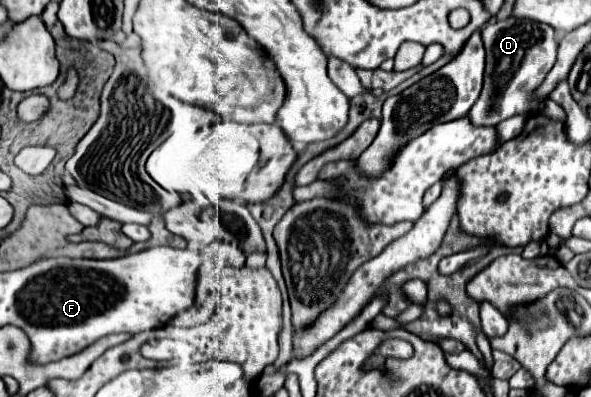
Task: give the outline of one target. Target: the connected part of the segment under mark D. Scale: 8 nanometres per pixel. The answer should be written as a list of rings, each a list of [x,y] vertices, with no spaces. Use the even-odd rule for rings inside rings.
[[[508,17],[504,21],[496,21],[484,27],[482,31],[484,47],[486,47],[486,71],[484,71],[484,87],[482,93],[468,111],[468,119],[472,125],[498,125],[500,121],[514,115],[528,115],[538,109],[540,101],[528,101],[536,91],[536,85],[544,81],[552,65],[556,63],[556,33],[550,25]]]

